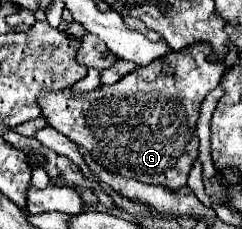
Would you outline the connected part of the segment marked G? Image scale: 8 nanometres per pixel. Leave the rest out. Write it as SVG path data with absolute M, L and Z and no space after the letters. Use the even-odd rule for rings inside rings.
M197 43L189 49L173 51L171 55L165 57L165 61L173 69L173 75L159 77L161 61L153 61L147 67L133 69L115 85L99 87L81 95L71 95L69 89L63 89L59 93L45 93L41 95L39 103L49 125L61 131L63 135L67 135L71 141L77 141L77 145L85 147L93 155L93 159L105 169L129 179L137 179L151 185L165 185L173 191L179 191L187 183L187 175L197 159L199 139L195 125L199 117L199 107L205 95L219 85L225 69L223 61L213 63L207 59L207 55L209 55L209 45Z

